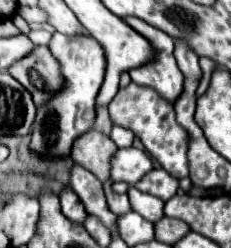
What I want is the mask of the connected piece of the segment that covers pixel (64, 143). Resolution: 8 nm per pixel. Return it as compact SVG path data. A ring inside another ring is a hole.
M54 33L50 39L50 51L60 61L66 83L64 83L64 89L52 101L38 107L38 115L32 125L30 149L36 153L42 153L46 157L60 157L60 155L70 153L70 147L76 137L80 137L82 133L92 129L92 123L96 119L94 99L104 81L106 55L104 55L104 47L88 35L84 35L80 39L76 39L76 37L70 39L66 35Z

